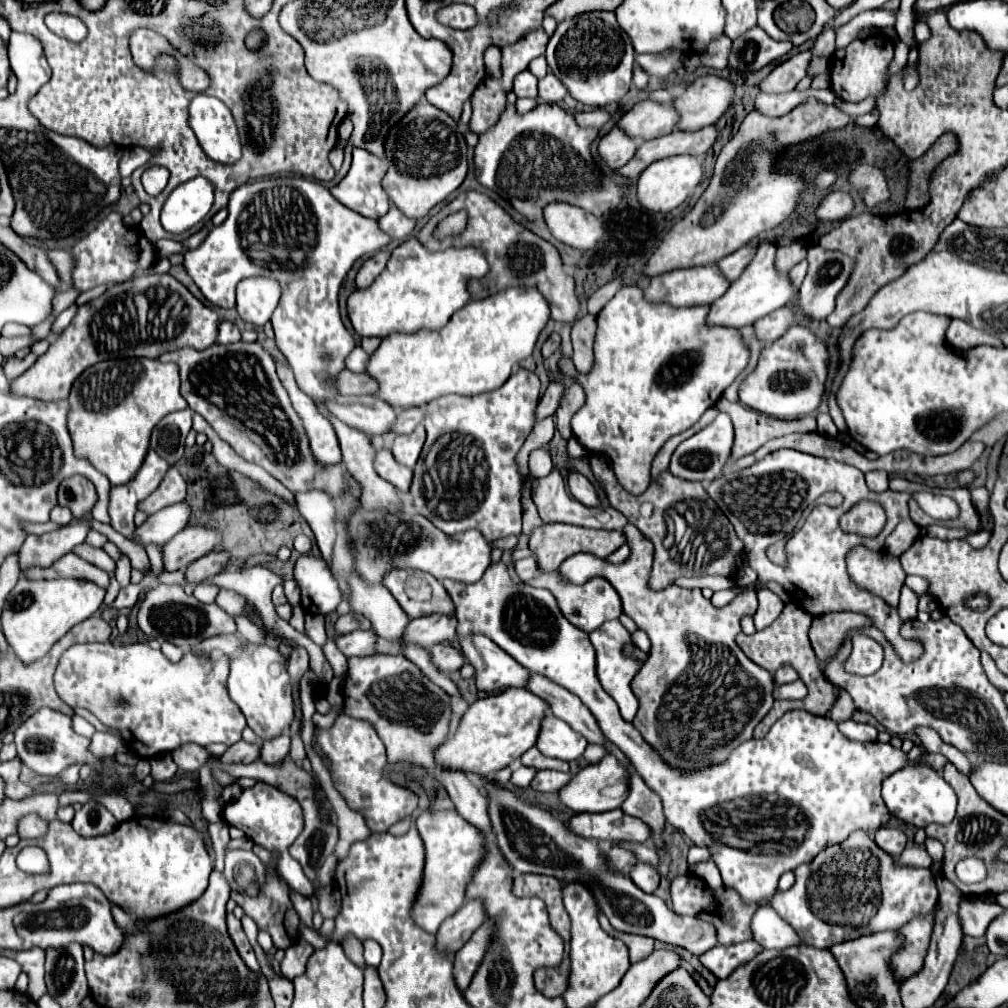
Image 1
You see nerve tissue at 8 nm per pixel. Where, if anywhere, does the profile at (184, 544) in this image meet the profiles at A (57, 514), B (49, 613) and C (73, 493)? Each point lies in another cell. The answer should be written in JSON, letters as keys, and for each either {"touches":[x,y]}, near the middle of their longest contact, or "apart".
{"A":"apart","B":"apart","C":"apart"}

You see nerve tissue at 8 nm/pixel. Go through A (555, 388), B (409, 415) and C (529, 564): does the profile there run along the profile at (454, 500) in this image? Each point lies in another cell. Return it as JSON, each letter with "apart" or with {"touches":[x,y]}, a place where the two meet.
{"A":{"touches":[536,407]},"B":{"touches":[423,414]},"C":"apart"}

